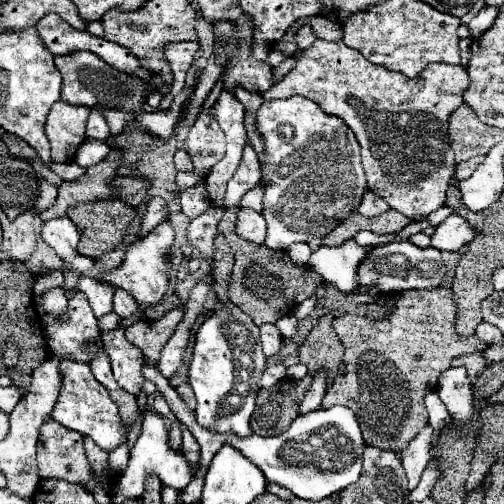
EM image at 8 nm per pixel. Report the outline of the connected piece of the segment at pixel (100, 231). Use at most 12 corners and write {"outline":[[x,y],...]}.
{"outline":[[120,200],[68,208],[76,252],[92,260],[114,250],[136,210]]}

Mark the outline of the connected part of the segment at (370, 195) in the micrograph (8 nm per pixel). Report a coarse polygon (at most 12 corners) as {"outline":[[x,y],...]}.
{"outline":[[370,190],[364,194],[358,212],[376,218],[388,210],[386,200]]}

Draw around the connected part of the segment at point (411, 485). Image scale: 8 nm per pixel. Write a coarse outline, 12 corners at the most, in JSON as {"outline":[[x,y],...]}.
{"outline":[[430,424],[400,454],[408,490],[430,460]]}

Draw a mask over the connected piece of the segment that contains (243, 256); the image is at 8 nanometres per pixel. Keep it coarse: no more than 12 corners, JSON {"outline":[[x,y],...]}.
{"outline":[[238,208],[218,232],[234,252],[228,296],[258,326],[324,282],[288,252],[240,238]]}

